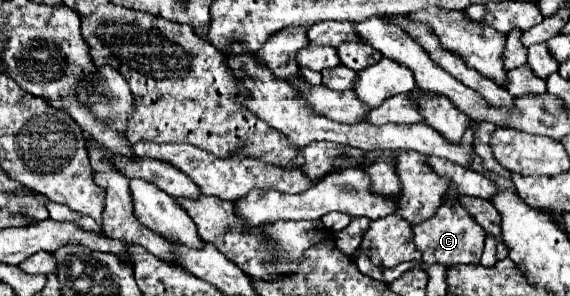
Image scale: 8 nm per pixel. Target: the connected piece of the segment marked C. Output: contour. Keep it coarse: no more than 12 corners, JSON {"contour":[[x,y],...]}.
{"contour":[[457,202],[413,226],[423,262],[479,264],[483,228]]}

